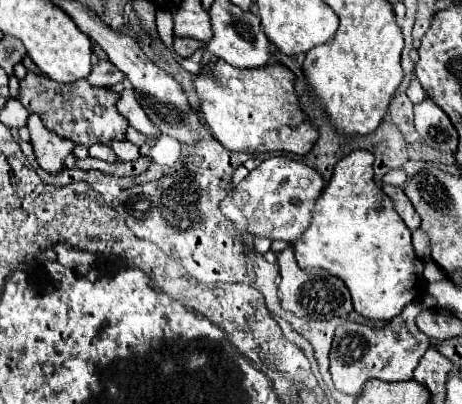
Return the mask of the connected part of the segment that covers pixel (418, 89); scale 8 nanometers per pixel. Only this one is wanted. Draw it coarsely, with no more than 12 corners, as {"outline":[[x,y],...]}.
{"outline":[[411,81],[407,97],[413,103],[421,103],[427,97],[421,83]]}

